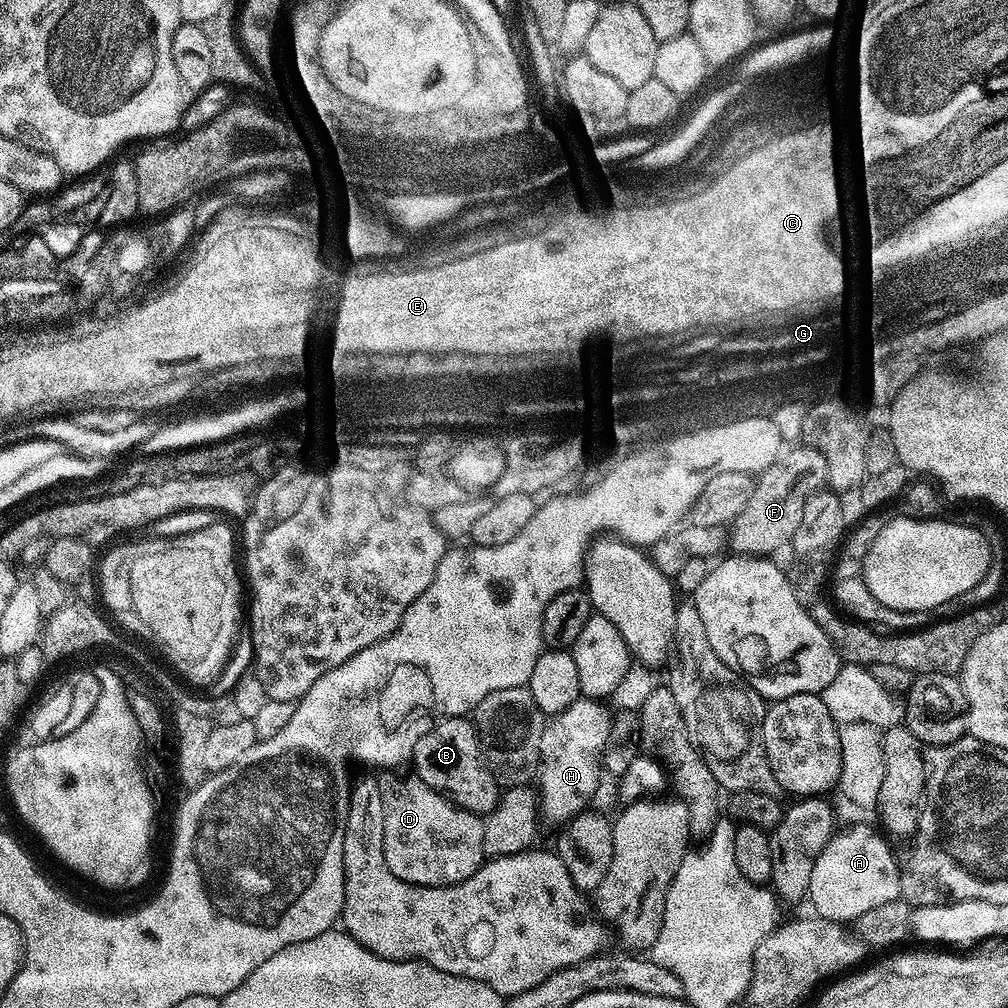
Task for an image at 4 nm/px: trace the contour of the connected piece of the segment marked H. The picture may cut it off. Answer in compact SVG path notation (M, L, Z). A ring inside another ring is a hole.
M581 698L575 704L562 711L559 715L549 719L542 734L540 750L540 767L538 769L538 783L541 797L541 809L548 817L558 816L561 820L572 819L577 813L585 811L588 800L593 796L600 776L603 773L604 752L606 742L609 741L613 715L603 701Z

